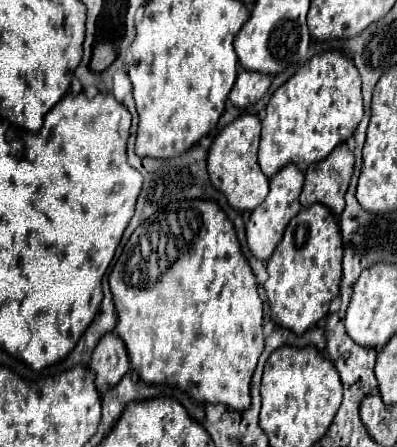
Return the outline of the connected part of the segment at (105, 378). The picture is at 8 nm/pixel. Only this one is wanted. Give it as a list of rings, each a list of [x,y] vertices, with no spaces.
[[[114,331],[98,341],[90,359],[90,369],[96,373],[96,387],[100,393],[114,387],[130,369],[126,345]]]

